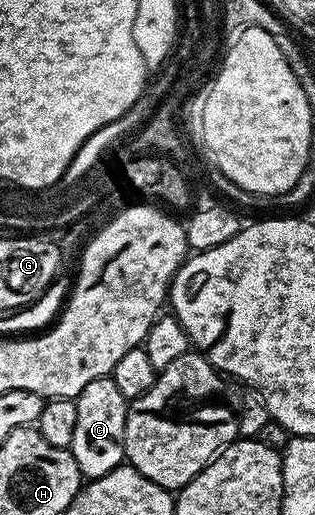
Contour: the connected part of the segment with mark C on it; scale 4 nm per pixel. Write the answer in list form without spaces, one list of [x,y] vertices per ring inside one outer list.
[[[111,377],[91,381],[87,389],[78,393],[76,400],[79,418],[75,421],[75,437],[71,437],[68,450],[72,451],[75,465],[79,465],[86,480],[98,479],[126,462],[125,426],[129,403]]]

